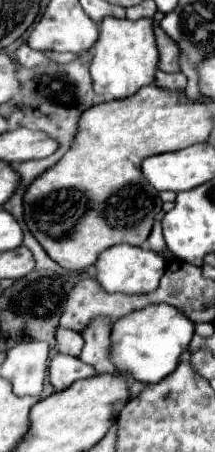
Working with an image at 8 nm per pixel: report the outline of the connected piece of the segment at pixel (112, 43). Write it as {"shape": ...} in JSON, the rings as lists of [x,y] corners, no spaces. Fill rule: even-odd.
{"shape":[[[106,17],[100,25],[100,37],[94,43],[94,57],[90,63],[90,75],[94,81],[94,91],[108,99],[124,99],[150,85],[154,81],[158,65],[158,49],[152,33],[152,19],[116,19]]]}

